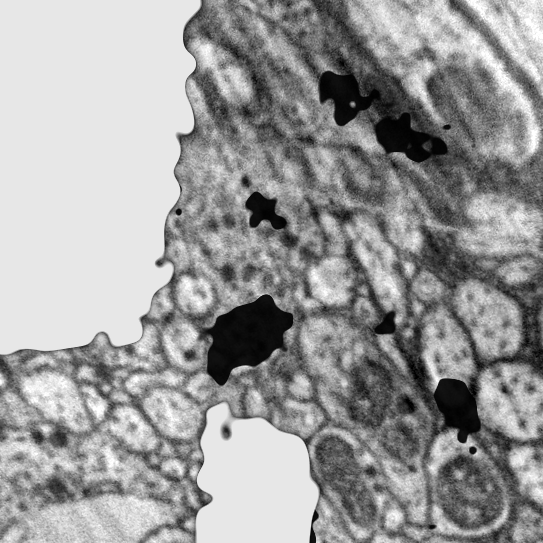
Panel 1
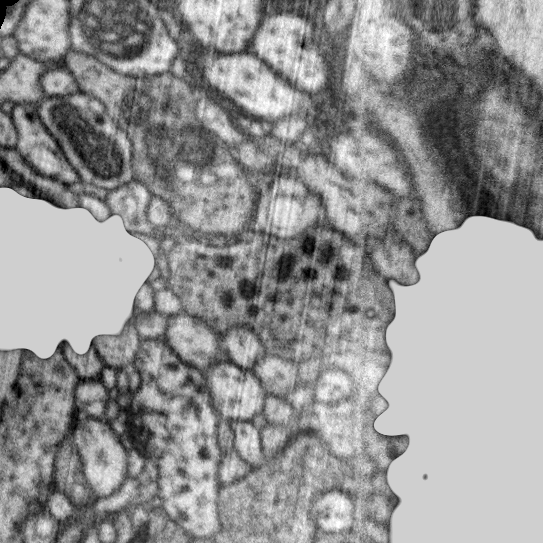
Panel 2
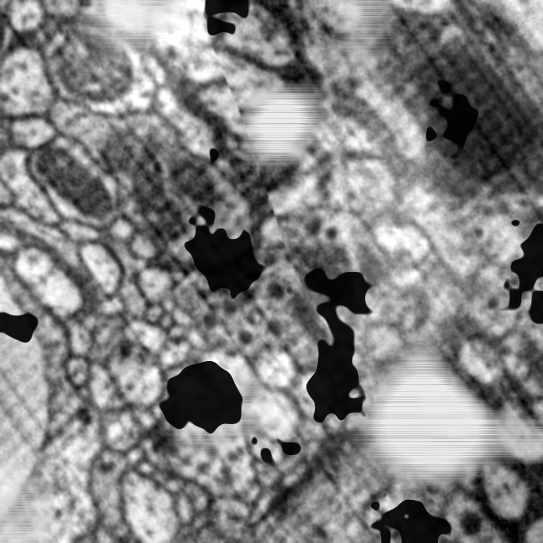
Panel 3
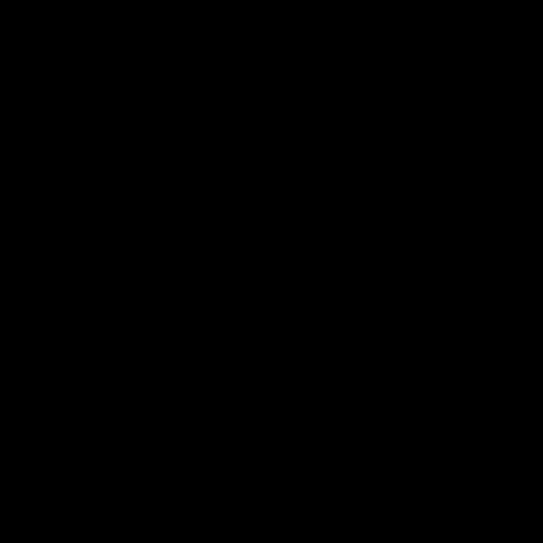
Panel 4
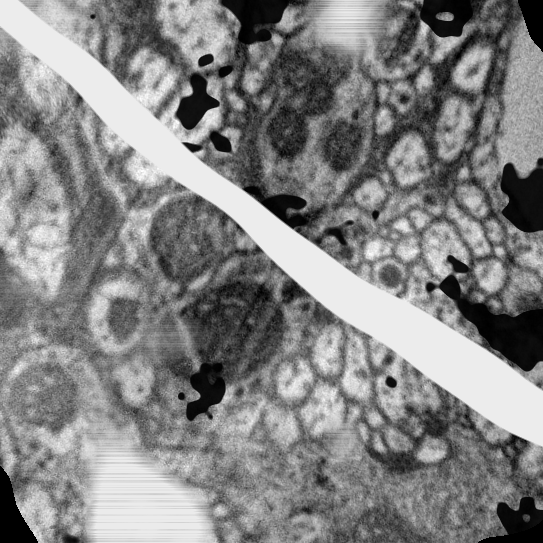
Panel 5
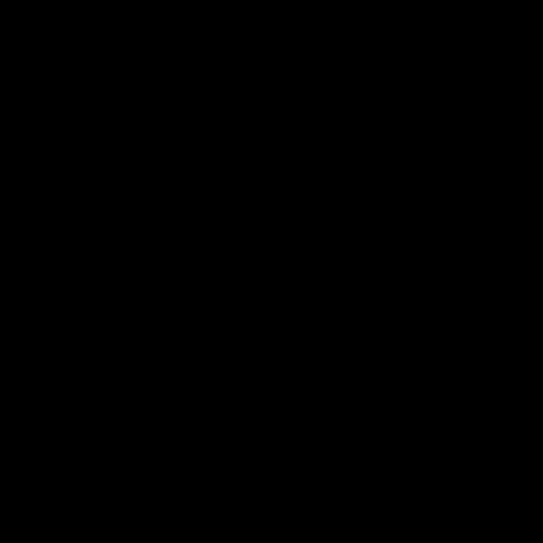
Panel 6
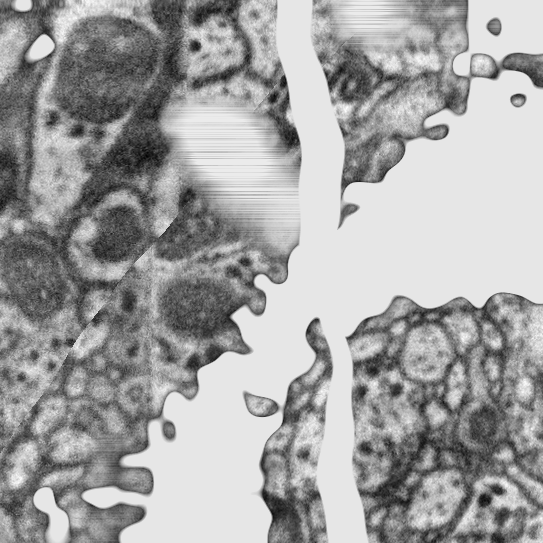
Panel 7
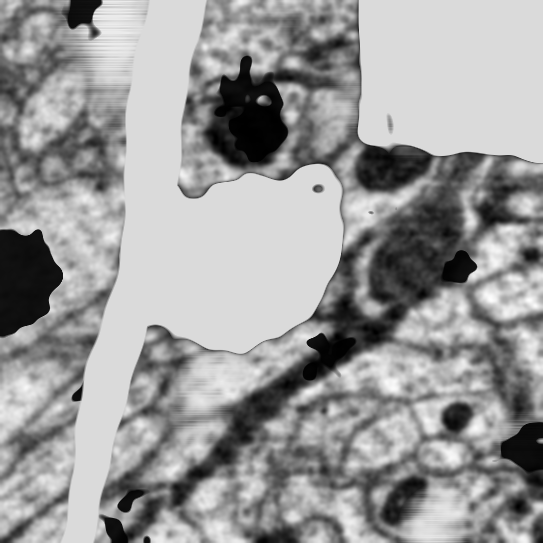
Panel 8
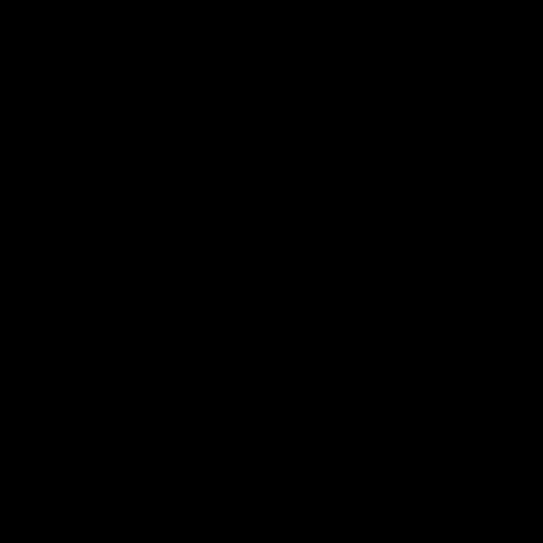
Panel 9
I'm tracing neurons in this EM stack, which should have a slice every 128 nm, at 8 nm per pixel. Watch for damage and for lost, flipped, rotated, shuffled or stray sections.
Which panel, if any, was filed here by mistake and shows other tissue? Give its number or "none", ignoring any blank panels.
8

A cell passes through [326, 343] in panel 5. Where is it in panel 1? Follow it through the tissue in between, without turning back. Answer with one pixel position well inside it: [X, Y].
[184, 344]

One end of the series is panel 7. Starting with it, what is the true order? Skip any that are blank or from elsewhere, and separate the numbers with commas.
7, 5, 3, 2, 1

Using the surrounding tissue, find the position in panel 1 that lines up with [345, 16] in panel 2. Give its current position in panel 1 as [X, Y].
[536, 268]

